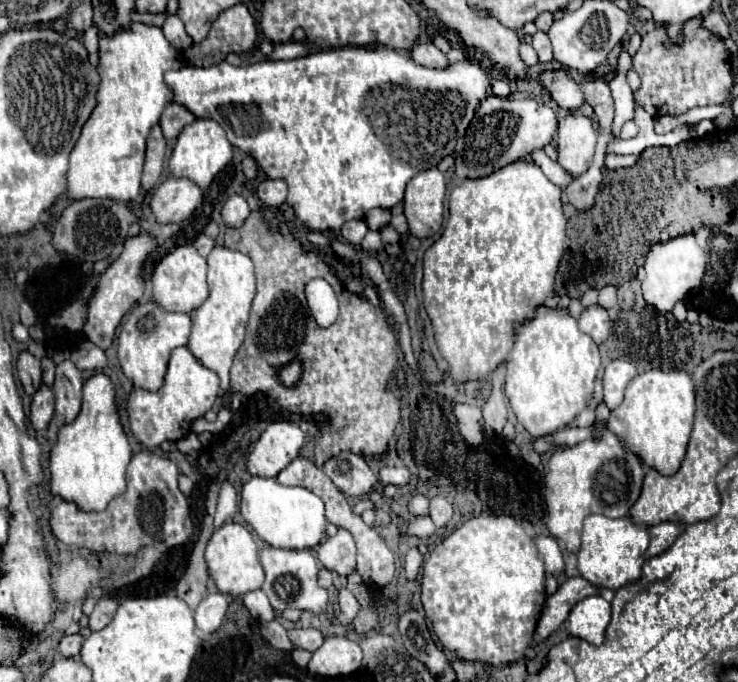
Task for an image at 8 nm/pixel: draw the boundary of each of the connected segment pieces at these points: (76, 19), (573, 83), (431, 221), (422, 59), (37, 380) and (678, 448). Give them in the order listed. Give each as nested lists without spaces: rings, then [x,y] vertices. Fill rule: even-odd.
[[[82,3],[82,5],[78,5],[74,11],[72,11],[72,15],[70,15],[70,19],[68,19],[68,23],[66,23],[66,27],[68,29],[76,29],[76,31],[86,31],[88,27],[92,27],[92,5],[90,3]]]
[[[568,69],[562,71],[546,71],[538,77],[538,81],[550,89],[552,99],[566,111],[578,109],[584,103],[584,95],[580,91],[580,81],[570,75]]]
[[[436,167],[420,171],[408,181],[404,195],[404,215],[412,235],[424,239],[440,229],[444,195],[446,179]]]
[[[418,43],[412,51],[410,57],[424,67],[432,67],[432,69],[446,69],[450,63],[446,59],[446,55],[434,45],[434,43]]]
[[[22,351],[18,357],[18,363],[16,363],[16,369],[18,369],[18,379],[22,381],[24,391],[28,395],[34,395],[42,383],[40,361],[34,355],[30,355],[28,351]]]
[[[652,369],[636,375],[624,395],[620,407],[616,407],[606,419],[606,427],[616,431],[624,439],[628,451],[636,451],[644,465],[660,471],[662,475],[674,475],[686,453],[686,445],[692,433],[694,419],[694,383],[686,371],[660,371]]]

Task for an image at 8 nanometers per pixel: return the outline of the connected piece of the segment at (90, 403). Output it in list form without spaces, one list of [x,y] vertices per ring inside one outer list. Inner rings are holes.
[[[94,373],[88,381],[84,381],[84,387],[82,387],[82,411],[78,413],[78,417],[72,423],[68,423],[60,429],[58,441],[52,447],[50,489],[52,489],[52,493],[60,495],[62,499],[72,499],[74,503],[80,503],[80,507],[84,507],[84,511],[102,511],[114,497],[118,497],[126,491],[124,473],[130,463],[130,457],[132,457],[130,441],[124,433],[124,427],[122,427],[120,415],[118,415],[118,407],[116,407],[116,387],[108,375]]]

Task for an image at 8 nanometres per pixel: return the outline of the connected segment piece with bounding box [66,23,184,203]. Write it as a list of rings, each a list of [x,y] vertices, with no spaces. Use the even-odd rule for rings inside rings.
[[[130,23],[128,29],[120,29],[118,33],[104,35],[98,33],[98,65],[96,71],[100,75],[100,85],[96,91],[96,107],[90,119],[84,123],[80,139],[76,141],[70,153],[70,169],[68,169],[68,197],[70,199],[84,199],[84,197],[108,197],[114,201],[130,203],[136,201],[140,195],[140,177],[144,165],[144,151],[146,139],[150,129],[160,121],[160,115],[168,103],[172,103],[174,93],[164,83],[164,73],[170,69],[180,69],[184,65],[182,53],[168,43],[160,27],[144,25],[144,23]]]

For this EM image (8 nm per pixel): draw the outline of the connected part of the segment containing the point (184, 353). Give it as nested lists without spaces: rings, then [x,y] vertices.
[[[186,345],[176,347],[172,351],[168,373],[160,391],[152,393],[144,389],[132,389],[128,397],[130,429],[136,435],[136,439],[148,449],[158,447],[164,441],[178,441],[182,435],[188,433],[190,421],[202,417],[214,405],[218,397],[218,389],[220,387],[218,387],[216,371],[204,367]]]

